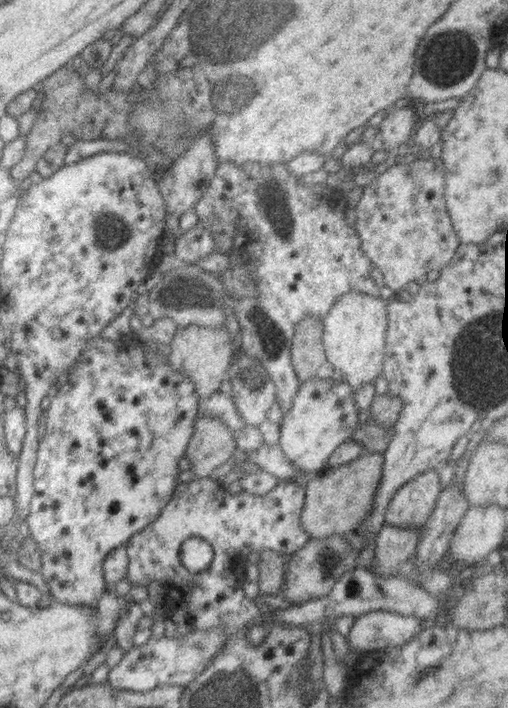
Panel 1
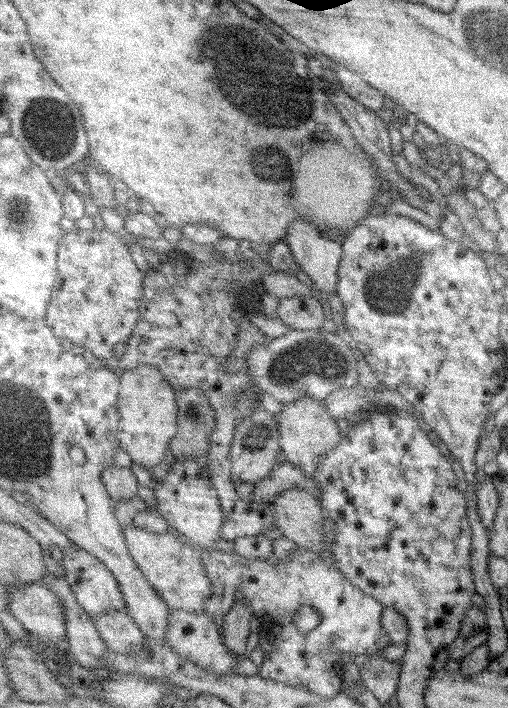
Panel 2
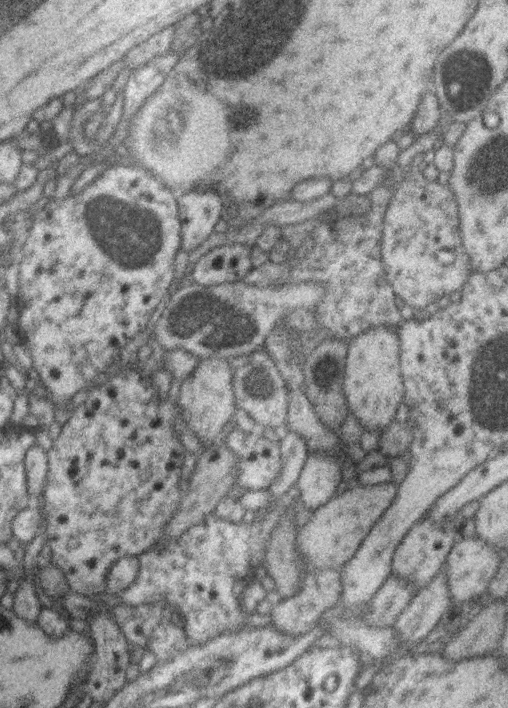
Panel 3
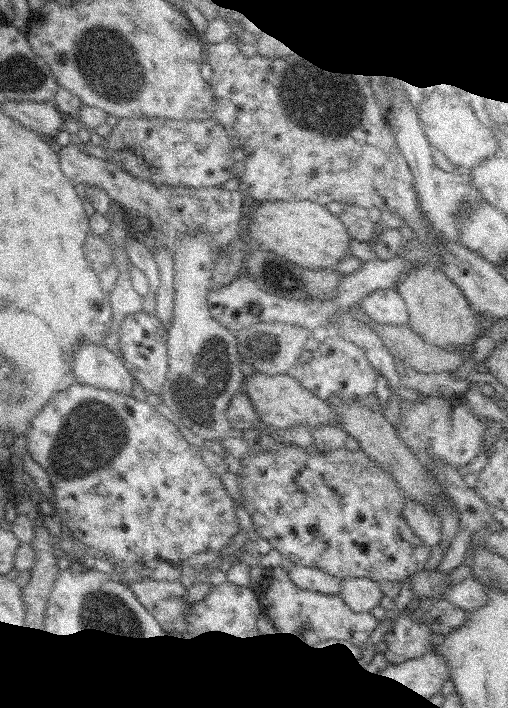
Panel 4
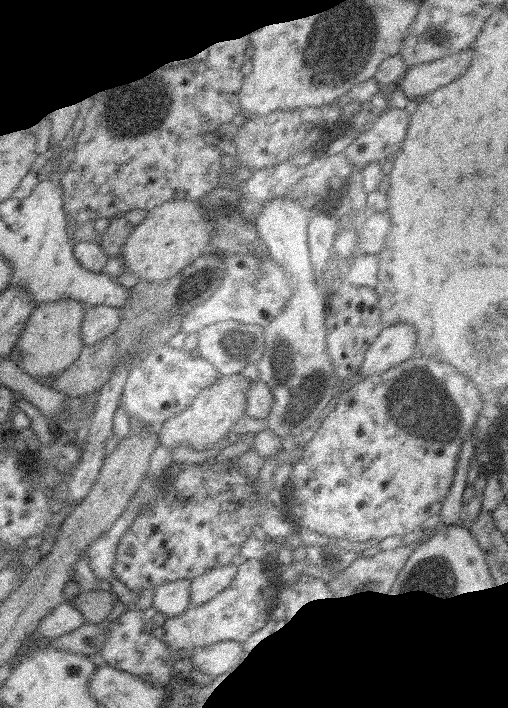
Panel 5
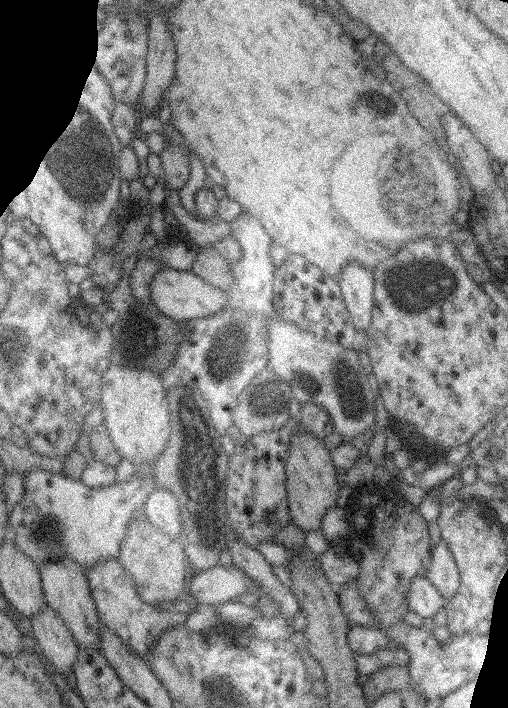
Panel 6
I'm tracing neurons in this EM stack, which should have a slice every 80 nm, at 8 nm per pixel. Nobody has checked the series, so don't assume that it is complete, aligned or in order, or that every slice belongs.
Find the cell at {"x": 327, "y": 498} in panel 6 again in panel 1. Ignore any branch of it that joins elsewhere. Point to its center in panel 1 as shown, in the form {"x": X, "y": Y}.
{"x": 203, "y": 354}

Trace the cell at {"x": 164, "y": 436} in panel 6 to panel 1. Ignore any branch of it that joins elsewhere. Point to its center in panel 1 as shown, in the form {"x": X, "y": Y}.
{"x": 354, "y": 331}

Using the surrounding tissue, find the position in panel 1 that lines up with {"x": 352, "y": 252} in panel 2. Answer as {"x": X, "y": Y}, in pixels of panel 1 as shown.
{"x": 148, "y": 187}

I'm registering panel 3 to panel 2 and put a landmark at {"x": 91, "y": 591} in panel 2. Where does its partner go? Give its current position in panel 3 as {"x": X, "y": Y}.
{"x": 429, "y": 542}

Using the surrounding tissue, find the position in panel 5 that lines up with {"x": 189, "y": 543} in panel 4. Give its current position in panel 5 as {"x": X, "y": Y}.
{"x": 336, "y": 527}

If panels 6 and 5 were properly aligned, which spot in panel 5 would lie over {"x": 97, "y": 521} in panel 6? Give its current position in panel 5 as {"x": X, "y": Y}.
{"x": 46, "y": 275}

